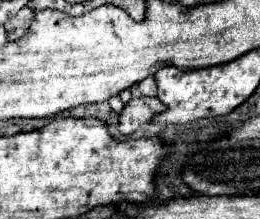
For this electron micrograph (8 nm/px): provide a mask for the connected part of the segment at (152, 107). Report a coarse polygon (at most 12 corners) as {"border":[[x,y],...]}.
{"border":[[132,98],[118,130],[130,136],[164,106],[158,98]]}

